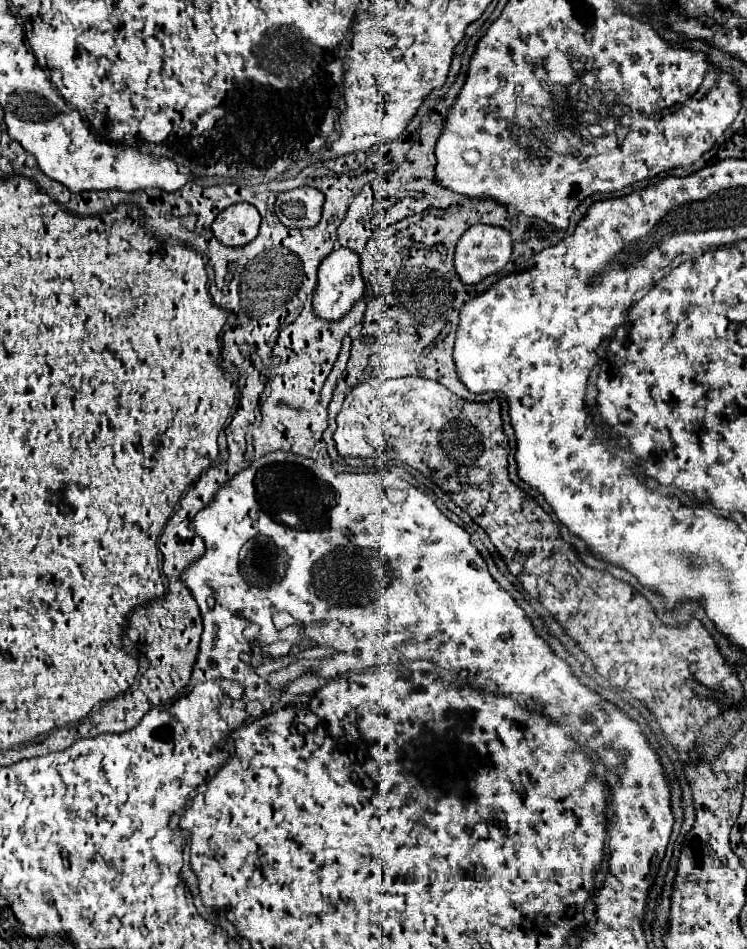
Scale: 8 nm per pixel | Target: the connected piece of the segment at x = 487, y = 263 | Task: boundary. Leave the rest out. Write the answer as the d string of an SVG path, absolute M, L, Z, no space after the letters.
M475 224L455 248L455 272L465 284L497 274L511 258L511 234L499 226Z

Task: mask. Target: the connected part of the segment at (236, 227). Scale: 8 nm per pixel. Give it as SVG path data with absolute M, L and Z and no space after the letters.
M233 204L215 218L215 222L211 224L211 230L221 244L229 248L239 248L249 244L257 236L259 220L261 216L255 206Z

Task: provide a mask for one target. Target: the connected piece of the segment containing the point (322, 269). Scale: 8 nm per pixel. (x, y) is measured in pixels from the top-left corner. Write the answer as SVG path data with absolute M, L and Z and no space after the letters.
M337 248L333 250L319 266L319 278L317 278L317 288L313 294L313 314L325 322L335 322L341 320L355 302L359 302L365 296L365 284L359 272L359 258L355 258L355 252L347 248Z

